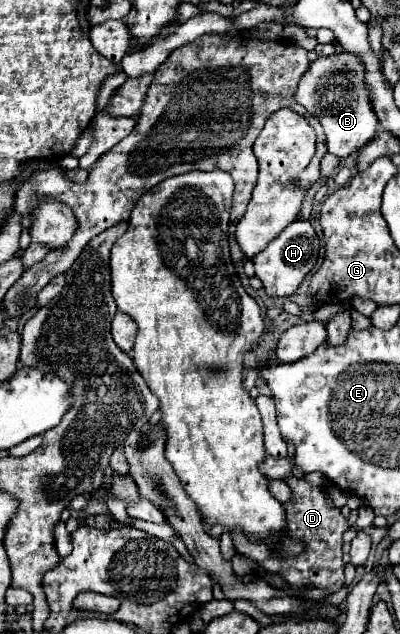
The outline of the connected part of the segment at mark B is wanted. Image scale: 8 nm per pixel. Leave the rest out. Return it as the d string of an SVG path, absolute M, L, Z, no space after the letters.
M347 50L319 56L311 62L299 80L293 100L321 122L327 136L327 150L337 158L359 152L379 130L379 118L371 104L371 88L365 84L365 64Z

